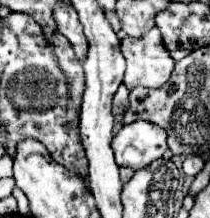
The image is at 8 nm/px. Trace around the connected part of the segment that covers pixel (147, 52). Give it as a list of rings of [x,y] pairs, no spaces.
[[[153,27],[141,39],[125,37],[121,41],[121,53],[127,61],[123,85],[129,91],[139,85],[159,89],[169,81],[171,71],[175,69],[175,61],[165,49],[161,31],[157,27]]]

